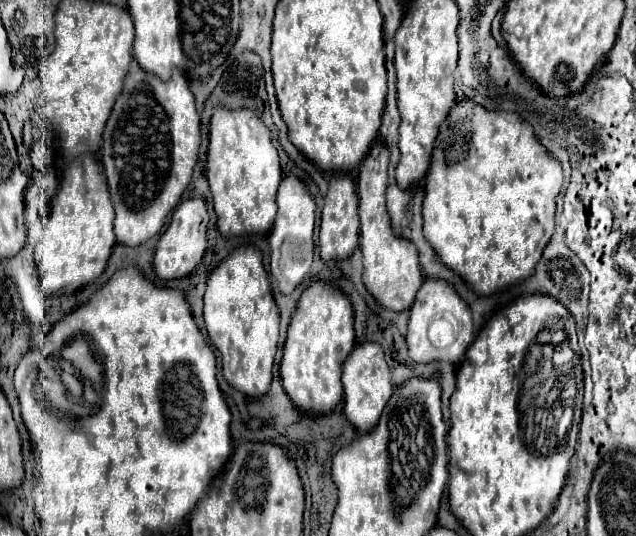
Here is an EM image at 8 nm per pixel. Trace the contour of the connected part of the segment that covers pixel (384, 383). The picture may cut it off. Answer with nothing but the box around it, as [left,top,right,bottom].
[343,343,395,431]

